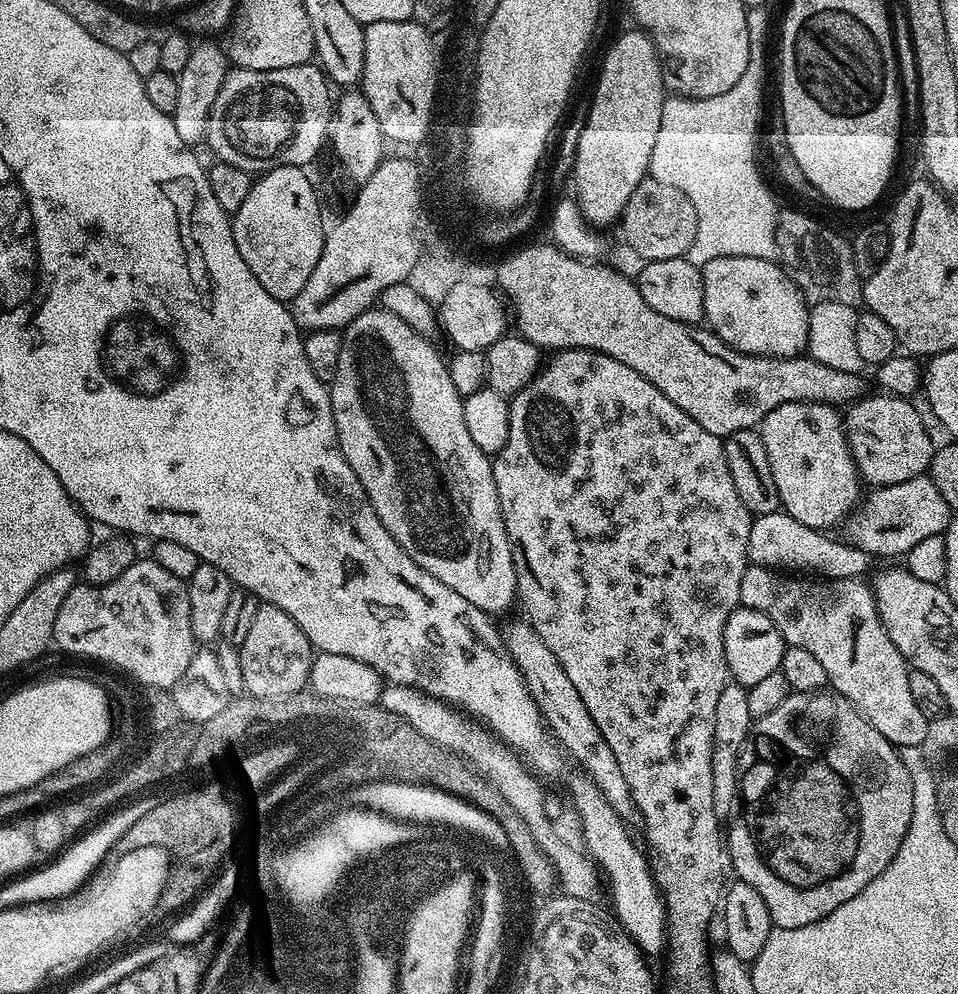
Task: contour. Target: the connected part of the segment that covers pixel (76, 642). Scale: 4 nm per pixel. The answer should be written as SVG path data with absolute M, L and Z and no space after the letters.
M151 558L137 559L135 564L130 565L122 574L118 574L118 578L114 578L114 582L109 584L97 586L87 582L77 582L74 590L70 590L70 594L66 594L66 602L62 602L61 608L58 609L58 618L54 618L54 634L52 638L57 649L60 647L62 651L69 652L72 656L80 656L76 658L83 658L88 662L99 662L98 660L101 660L104 664L113 664L116 667L113 669L127 674L137 685L149 684L152 688L172 688L184 675L188 676L192 657L198 651L198 641L194 630L190 626L190 594L188 593L187 583L179 580L165 567L158 566L158 562Z

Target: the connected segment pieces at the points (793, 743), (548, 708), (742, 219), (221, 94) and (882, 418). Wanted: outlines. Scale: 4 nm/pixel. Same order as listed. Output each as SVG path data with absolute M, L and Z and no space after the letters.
M793 692L774 710L766 714L766 718L755 721L748 740L744 744L738 761L740 774L740 795L742 811L731 817L732 825L726 828L726 851L730 861L731 871L735 879L746 882L746 886L754 886L758 894L762 894L762 902L766 902L766 910L770 910L770 918L777 928L801 928L810 926L838 910L842 902L850 902L854 894L866 890L882 870L894 862L906 834L910 830L910 814L914 814L914 786L912 774L904 765L904 757L896 745L891 744L870 722L859 712L848 699L839 696L837 692Z
M519 619L510 621L506 626L503 625L502 635L518 670L524 676L524 681L534 702L544 715L545 725L550 729L553 737L568 748L585 754L602 752L604 760L589 759L588 771L591 778L600 788L604 800L628 824L629 829L643 829L644 819L630 794L630 786L626 782L626 777L622 775L622 769L618 767L618 762L614 758L614 750L608 748L606 738L602 738L594 718L590 718L590 714L586 710L586 702L582 702L578 690L574 690L574 682L570 682L570 678L566 678L566 670L562 670L562 666L558 662L558 658L554 658L550 646L546 646L546 642L542 642L542 638L532 629L532 625L528 623L527 619Z
M759 58L753 59L750 64L750 71L746 76L749 86L748 92L733 90L726 94L711 96L705 100L693 100L687 96L669 95L662 106L662 122L658 126L658 139L654 141L654 150L652 151L652 167L650 176L657 179L658 182L664 182L669 186L676 186L690 198L697 210L697 237L694 238L693 245L690 246L686 258L690 263L703 266L719 256L745 256L746 258L762 258L763 260L776 260L778 257L778 242L776 241L776 213L778 204L772 201L772 196L768 193L768 188L764 185L764 180L760 177L760 172L756 169L756 123L760 120L760 112L756 109L756 100L764 96L764 64Z
M309 62L307 64L299 64L298 66L286 66L282 70L246 70L245 68L233 67L229 71L226 82L222 82L222 90L218 92L218 98L214 98L214 106L212 113L208 119L208 135L206 137L207 147L212 147L212 152L216 155L215 159L221 164L229 164L230 166L238 166L242 170L246 170L249 174L263 174L272 168L278 166L295 166L295 168L304 168L308 163L319 154L325 151L326 145L330 140L330 129L334 119L334 92L330 89L330 81L325 75L324 69L319 63Z
M865 395L847 405L843 413L844 432L861 481L868 486L883 486L925 475L932 464L934 443L919 410L911 399L879 395Z

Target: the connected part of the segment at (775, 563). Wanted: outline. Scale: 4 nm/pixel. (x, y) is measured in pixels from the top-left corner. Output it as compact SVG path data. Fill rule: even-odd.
M777 510L753 519L748 558L751 563L767 568L791 570L796 574L815 574L826 580L854 580L863 577L863 572L874 564L873 557L866 550L840 540L835 540L832 534L819 528L802 526L798 518L783 510Z

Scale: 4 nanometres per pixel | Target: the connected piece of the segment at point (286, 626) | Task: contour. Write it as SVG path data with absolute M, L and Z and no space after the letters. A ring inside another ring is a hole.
M261 603L260 609L254 614L254 623L246 634L246 642L239 644L238 651L244 692L248 696L261 698L292 695L308 688L314 649L306 634L302 634L298 622L294 622L286 610L273 604Z

